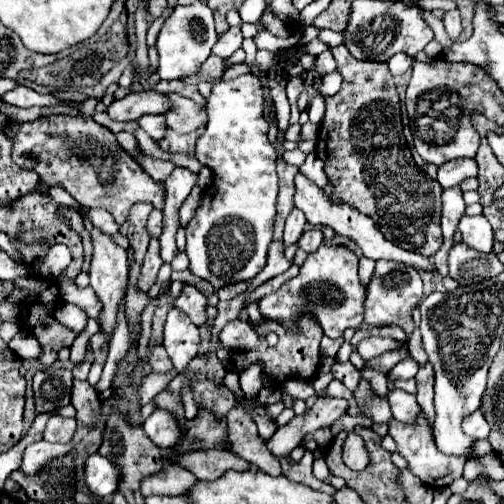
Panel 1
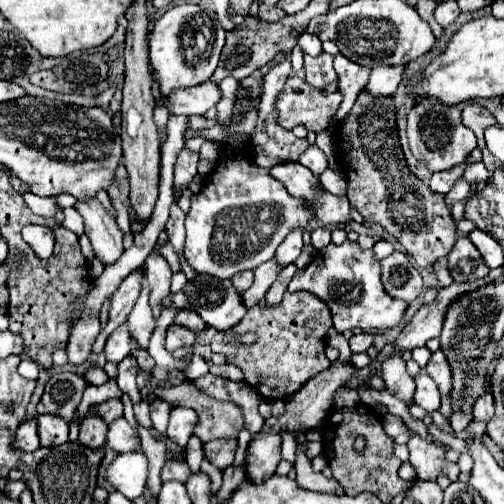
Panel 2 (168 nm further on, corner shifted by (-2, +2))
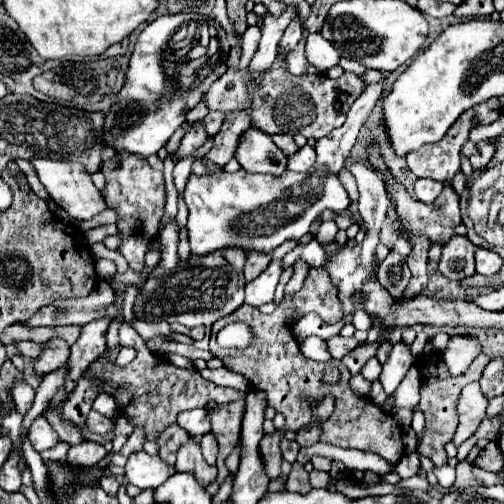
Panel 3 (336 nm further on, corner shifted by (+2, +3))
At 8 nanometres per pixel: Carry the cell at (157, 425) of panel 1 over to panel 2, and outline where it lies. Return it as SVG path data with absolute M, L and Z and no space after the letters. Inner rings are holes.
M176 406L170 412L170 424L168 424L168 438L178 442L180 446L186 446L188 440L194 436L194 426L198 426L198 414L190 408Z

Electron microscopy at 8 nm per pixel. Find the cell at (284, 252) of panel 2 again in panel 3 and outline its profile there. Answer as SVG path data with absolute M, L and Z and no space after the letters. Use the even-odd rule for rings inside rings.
M272 259L268 269L260 273L254 281L246 283L246 301L248 305L260 307L264 303L270 303L274 299L274 289L282 273L282 259Z

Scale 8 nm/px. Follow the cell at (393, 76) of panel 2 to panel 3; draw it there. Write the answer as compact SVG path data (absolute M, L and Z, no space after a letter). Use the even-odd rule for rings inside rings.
M380 79L376 83L368 83L366 89L356 97L356 101L352 103L346 123L338 129L334 129L328 137L318 139L316 143L316 167L308 173L284 173L282 177L274 177L274 175L252 175L244 169L236 171L236 173L214 173L214 175L190 175L186 191L184 191L184 201L188 205L188 243L190 243L190 251L192 255L208 255L214 253L218 249L226 249L226 247L238 247L244 249L246 253L262 253L262 255L270 255L278 245L282 245L288 239L300 239L302 235L306 235L310 231L310 225L314 223L314 219L324 213L324 211L334 211L334 213L342 213L348 209L350 199L346 189L340 185L338 181L338 171L344 167L344 159L350 155L350 149L354 147L360 129L364 127L370 111L374 109L374 105L378 103L378 99L384 93L384 85L386 79Z

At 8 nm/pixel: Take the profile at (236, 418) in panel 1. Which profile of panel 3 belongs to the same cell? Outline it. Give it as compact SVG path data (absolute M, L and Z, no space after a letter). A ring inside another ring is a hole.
M206 433L200 441L200 449L202 449L202 455L204 455L204 461L208 465L214 465L216 463L216 457L218 457L218 443L214 441L214 435L212 433Z

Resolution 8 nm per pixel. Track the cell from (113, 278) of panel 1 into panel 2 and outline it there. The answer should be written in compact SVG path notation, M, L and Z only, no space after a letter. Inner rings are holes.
M98 198L76 200L74 208L84 218L84 230L90 238L96 256L102 260L104 266L116 262L124 252L122 246L122 230L116 224L116 218L106 212Z

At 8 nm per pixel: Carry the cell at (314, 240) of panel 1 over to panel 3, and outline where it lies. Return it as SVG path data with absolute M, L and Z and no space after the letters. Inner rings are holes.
M324 221L316 233L316 241L326 245L326 243L332 243L334 237L336 237L336 231L338 231L338 225L334 221Z

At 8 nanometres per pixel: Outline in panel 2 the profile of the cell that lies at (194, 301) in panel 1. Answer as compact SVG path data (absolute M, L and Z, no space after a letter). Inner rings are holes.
M178 312L176 318L174 318L174 324L180 324L180 326L188 328L194 334L200 334L206 328L206 324L198 318L196 312Z

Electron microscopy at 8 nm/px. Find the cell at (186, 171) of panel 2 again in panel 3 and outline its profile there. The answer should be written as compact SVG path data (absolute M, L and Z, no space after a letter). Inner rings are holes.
M196 123L192 129L186 131L180 147L174 153L174 159L182 161L186 157L192 157L196 153L196 149L200 149L206 143L206 139L208 139L208 133L202 129L202 123Z

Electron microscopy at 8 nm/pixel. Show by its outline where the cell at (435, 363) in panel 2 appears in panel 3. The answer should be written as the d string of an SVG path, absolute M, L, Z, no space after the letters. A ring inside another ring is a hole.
M452 337L446 345L446 349L440 351L440 357L444 365L448 367L448 373L452 377L458 377L462 371L468 369L468 365L474 361L474 357L480 353L480 343L470 337Z

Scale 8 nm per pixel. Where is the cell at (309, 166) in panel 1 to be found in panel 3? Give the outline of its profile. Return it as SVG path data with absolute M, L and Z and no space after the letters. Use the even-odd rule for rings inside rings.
M304 145L294 153L294 157L288 157L288 169L290 171L310 171L316 163L316 151L310 145Z

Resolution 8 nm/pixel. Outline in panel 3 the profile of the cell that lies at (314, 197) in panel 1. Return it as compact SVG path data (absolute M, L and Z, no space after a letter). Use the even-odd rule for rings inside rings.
M250 127L238 143L236 159L248 173L268 173L280 177L288 169L288 157L272 145L270 137Z

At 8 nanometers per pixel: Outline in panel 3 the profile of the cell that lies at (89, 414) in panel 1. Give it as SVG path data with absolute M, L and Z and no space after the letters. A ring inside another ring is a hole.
M82 441L78 445L72 445L68 455L66 455L66 461L74 463L74 465L96 465L100 459L106 457L106 449L104 445L96 443L96 441Z

